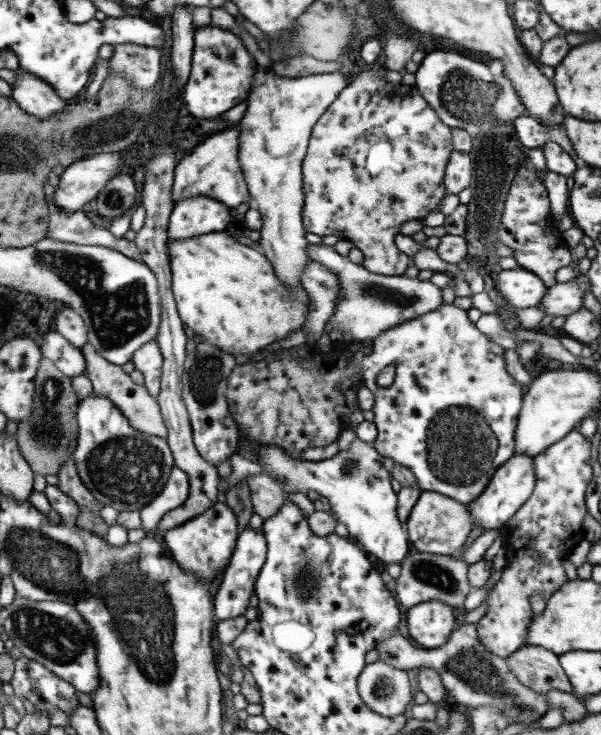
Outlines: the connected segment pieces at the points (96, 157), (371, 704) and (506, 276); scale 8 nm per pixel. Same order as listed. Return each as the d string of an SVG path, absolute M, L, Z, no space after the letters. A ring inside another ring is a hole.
M99 153L85 156L64 167L63 172L59 174L59 182L54 187L53 202L61 212L75 212L81 210L83 204L87 204L90 200L94 200L97 193L107 180L111 180L111 176L117 176L121 172L123 166L123 158L119 153Z
M385 662L365 664L356 678L356 689L363 704L384 717L399 715L412 698L405 670L391 668Z
M516 268L498 271L495 289L505 301L521 309L537 306L547 287L532 272Z

